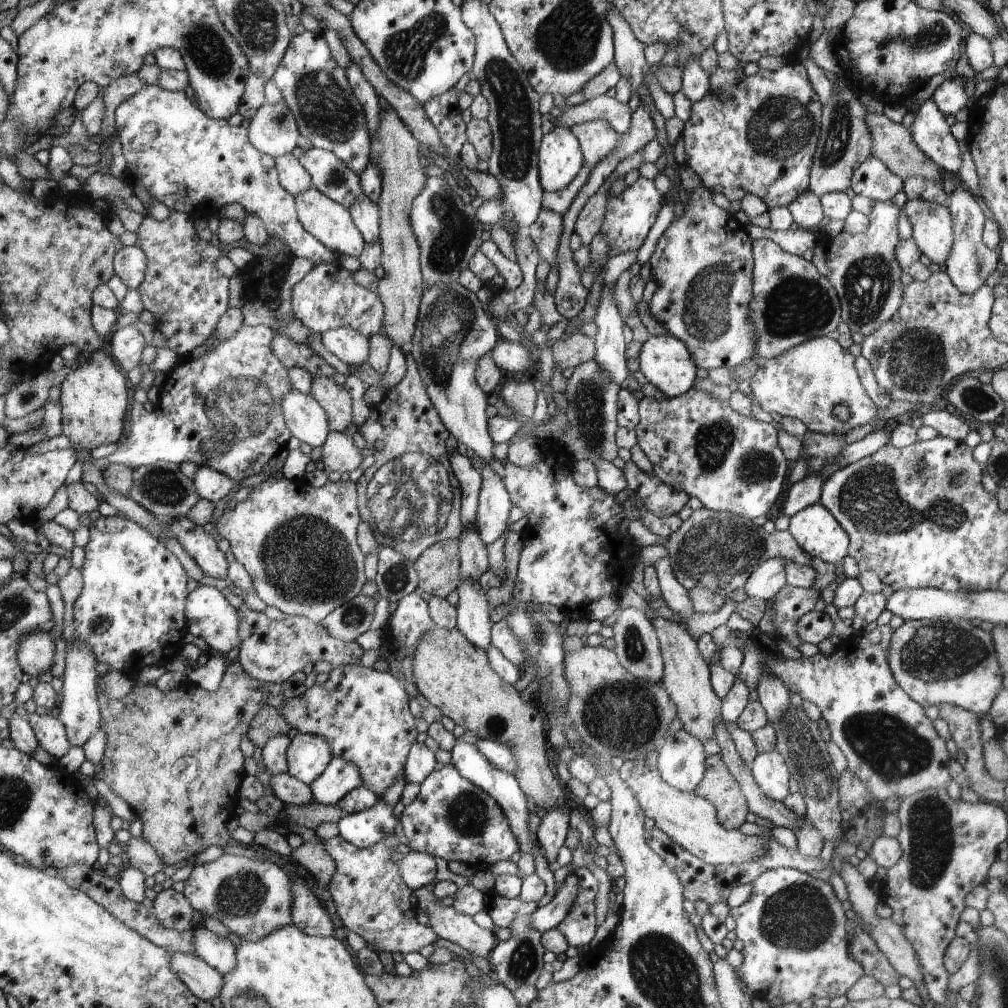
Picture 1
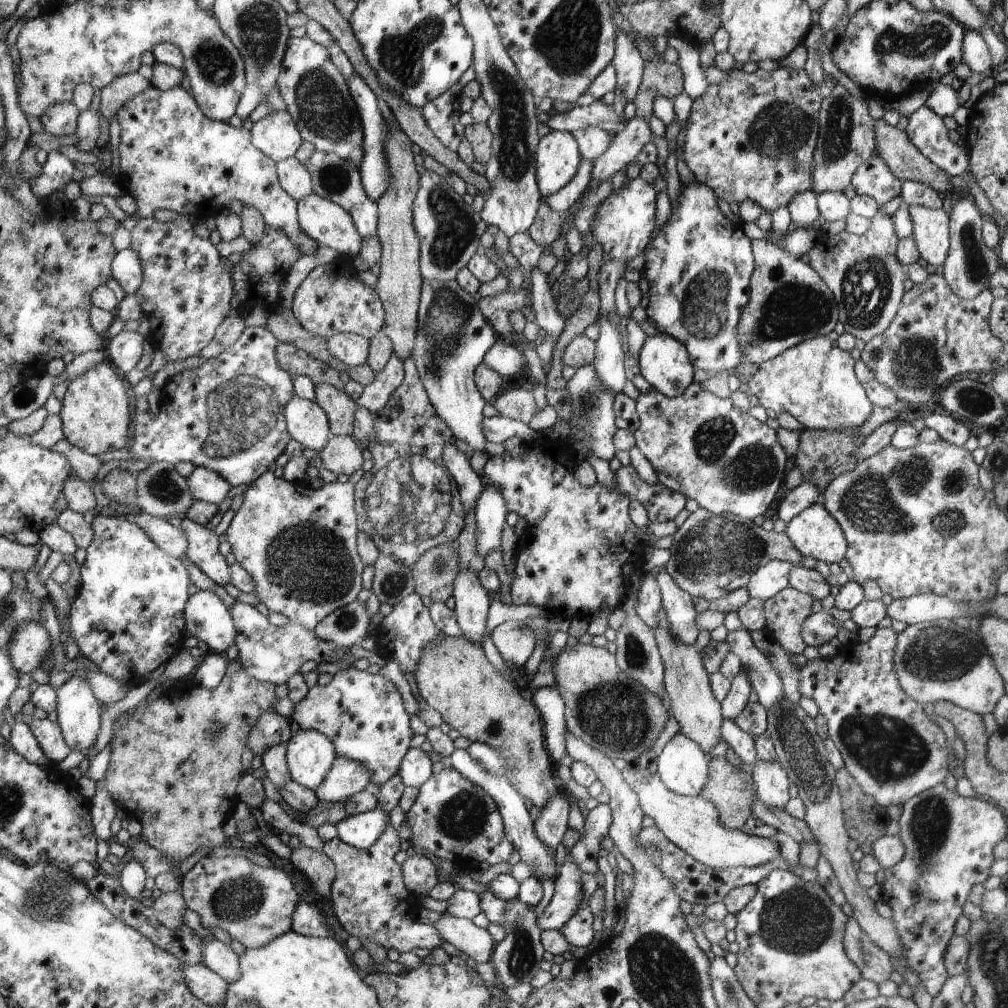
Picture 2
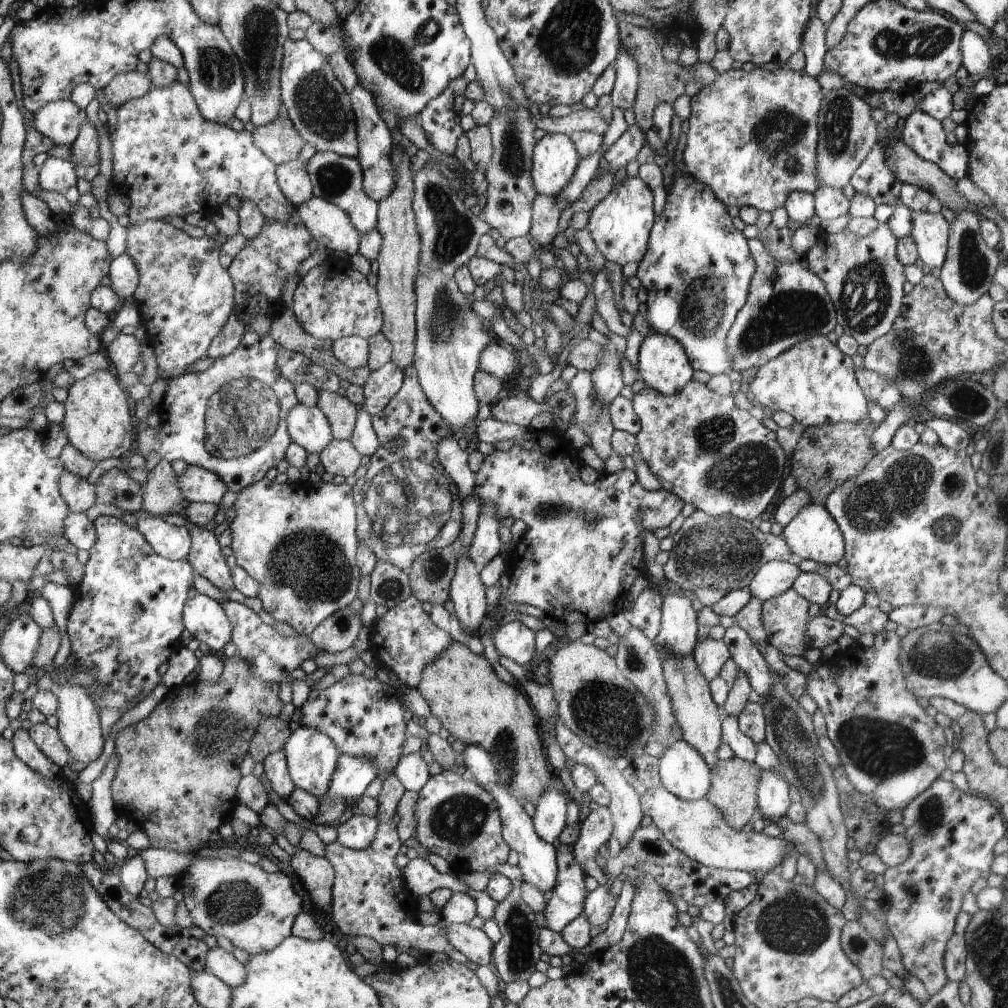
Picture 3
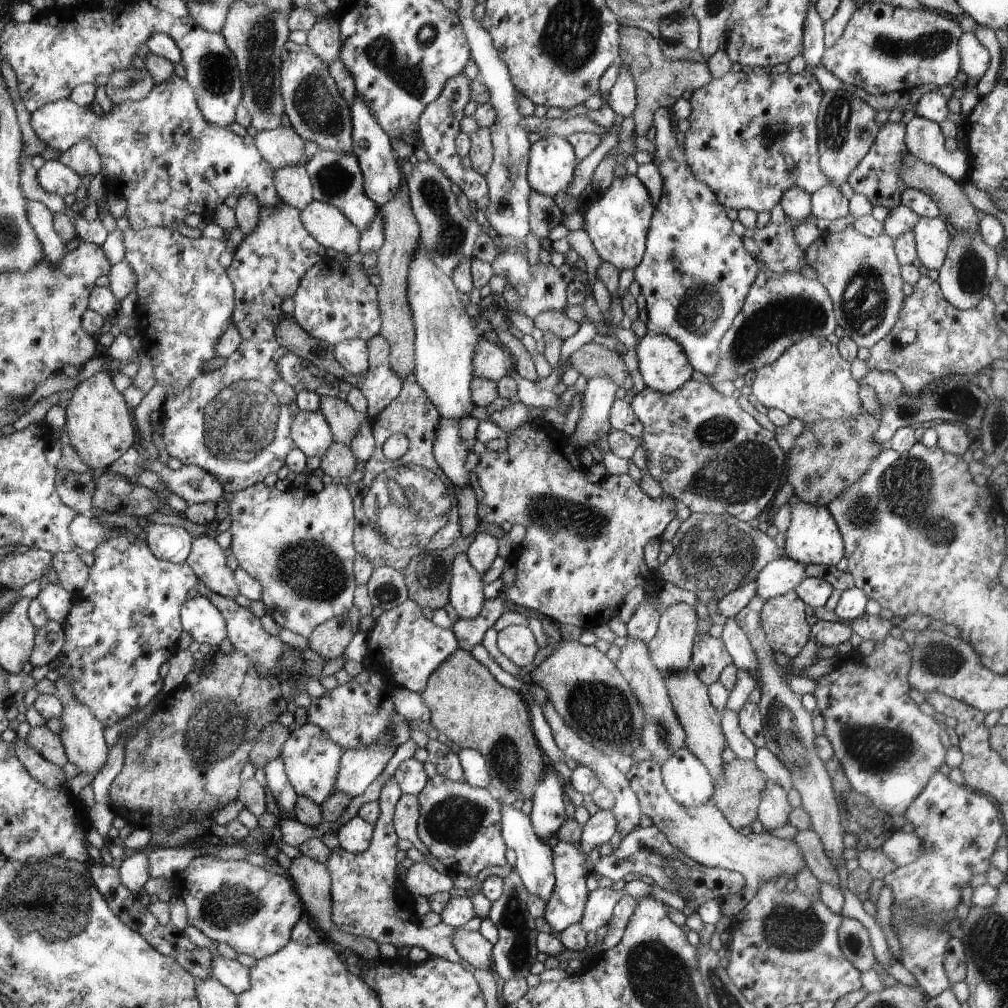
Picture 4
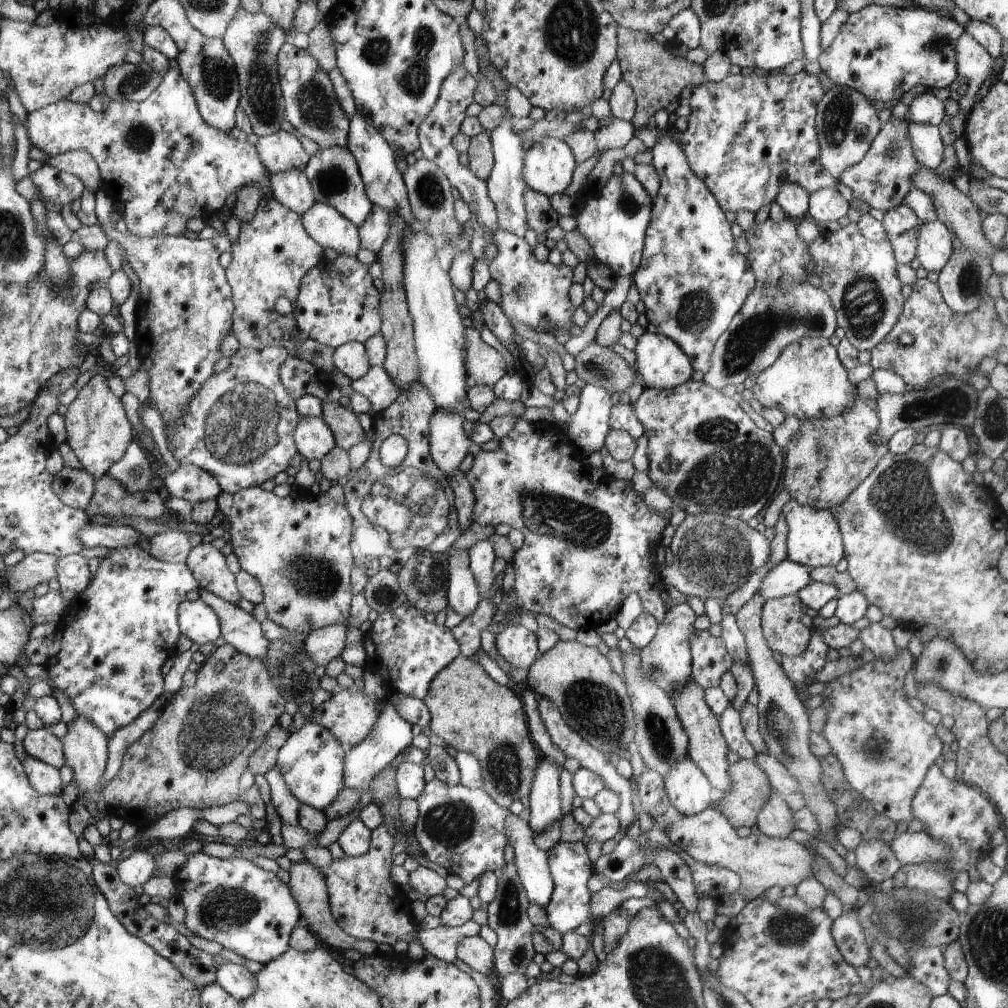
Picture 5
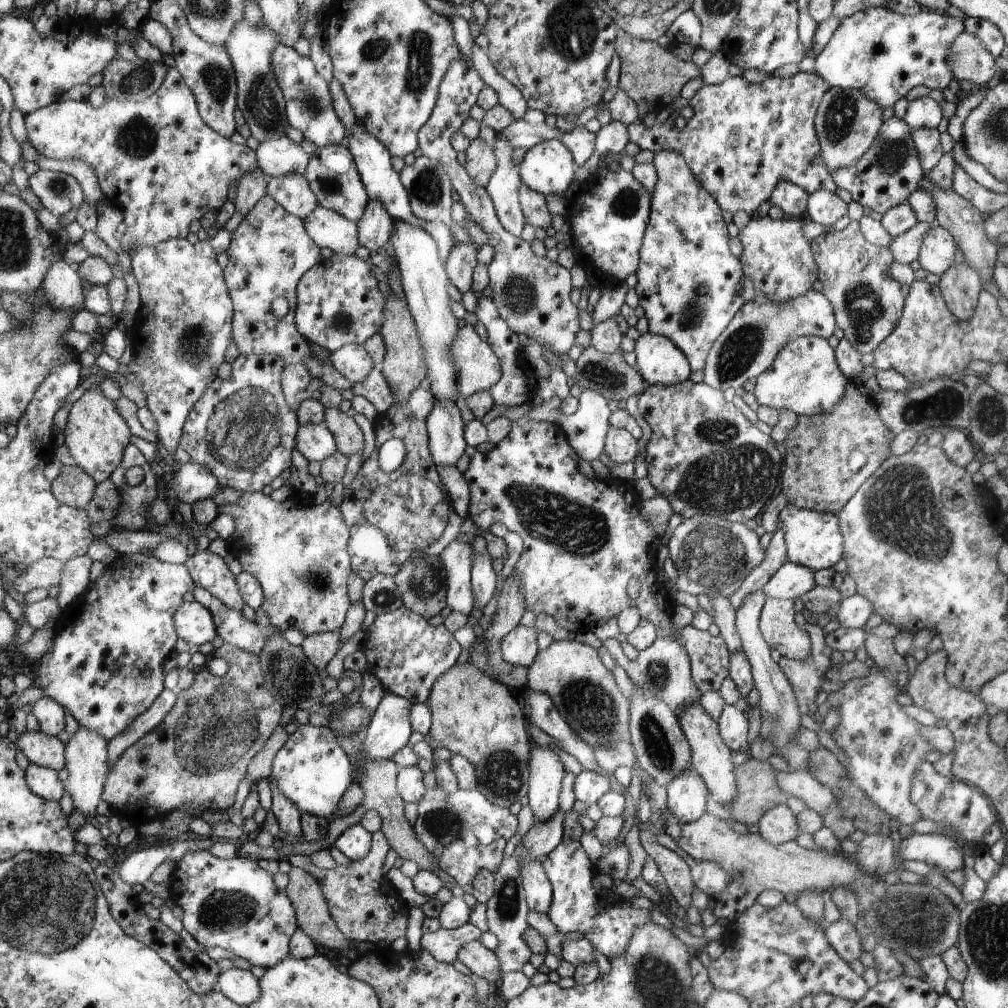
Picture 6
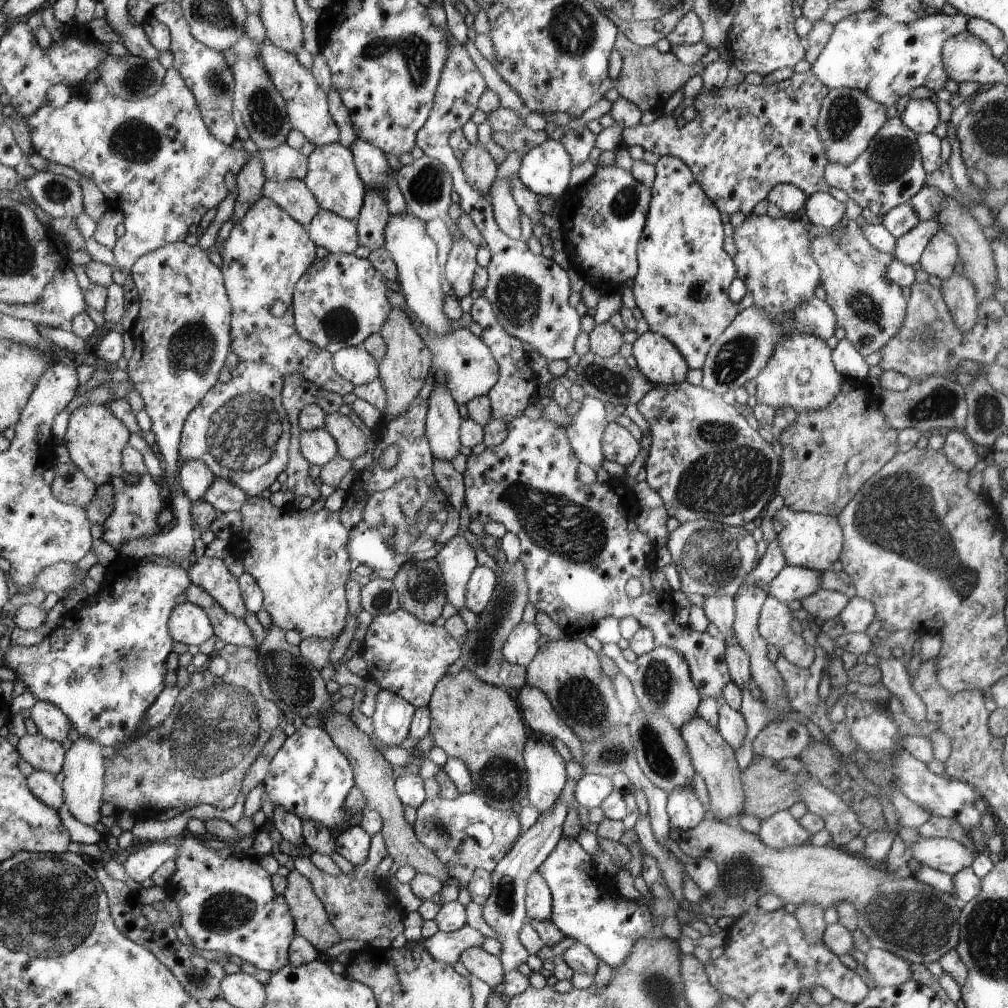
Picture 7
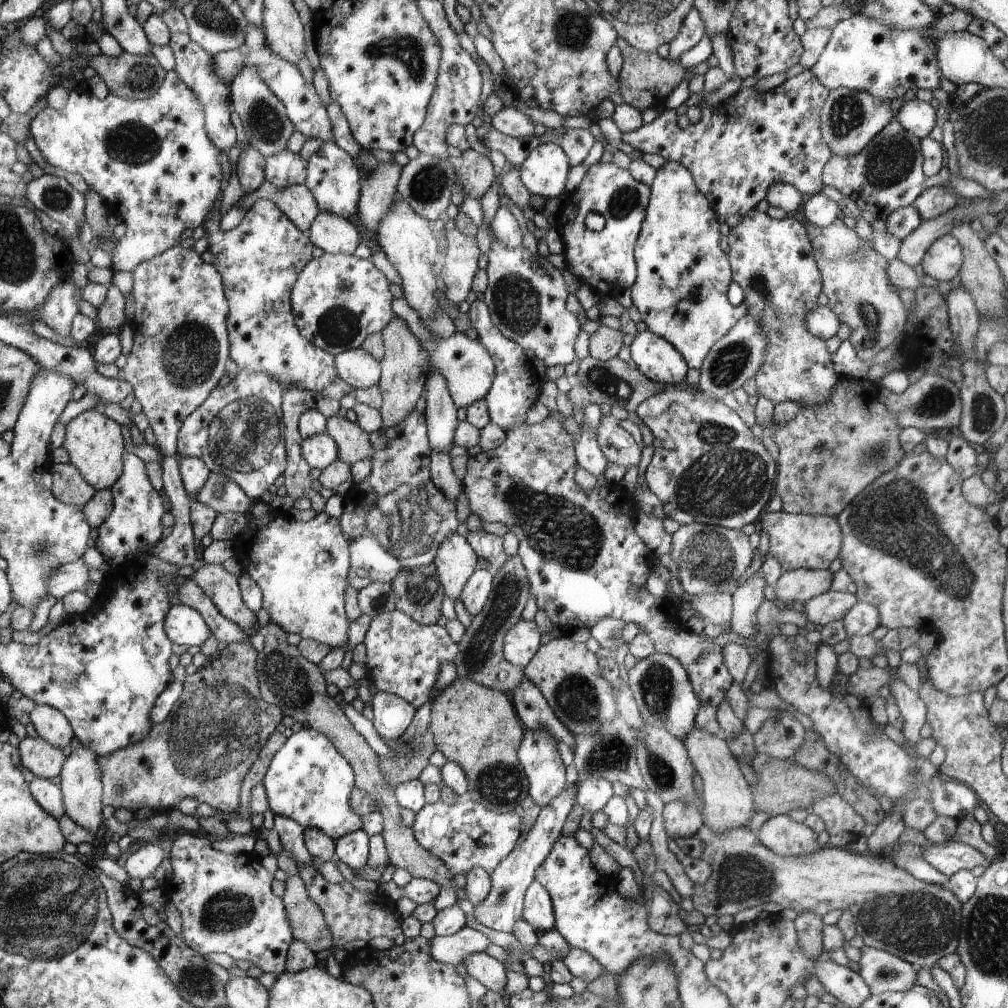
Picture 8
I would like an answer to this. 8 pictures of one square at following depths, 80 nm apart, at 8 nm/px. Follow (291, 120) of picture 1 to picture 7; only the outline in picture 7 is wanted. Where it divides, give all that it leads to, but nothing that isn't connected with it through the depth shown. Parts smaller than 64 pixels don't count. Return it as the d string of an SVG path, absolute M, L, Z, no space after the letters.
M286 143L275 149L260 151L263 173L268 181L285 181L298 179L303 181L307 173L309 158L299 150L289 147Z

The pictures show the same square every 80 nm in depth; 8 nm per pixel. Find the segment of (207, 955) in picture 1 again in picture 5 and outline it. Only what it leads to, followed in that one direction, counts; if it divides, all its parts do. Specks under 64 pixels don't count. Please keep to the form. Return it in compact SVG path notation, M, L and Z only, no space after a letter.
M228 961L227 964L217 966L218 982L228 994L240 1002L254 994L257 984L254 975L242 965L235 965Z

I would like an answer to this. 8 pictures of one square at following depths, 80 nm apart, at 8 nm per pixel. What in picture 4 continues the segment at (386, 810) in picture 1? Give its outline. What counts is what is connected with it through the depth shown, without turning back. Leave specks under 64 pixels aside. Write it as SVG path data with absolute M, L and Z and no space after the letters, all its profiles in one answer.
M357 815L336 830L335 835L338 837L340 848L358 854L371 845L374 830L375 825Z

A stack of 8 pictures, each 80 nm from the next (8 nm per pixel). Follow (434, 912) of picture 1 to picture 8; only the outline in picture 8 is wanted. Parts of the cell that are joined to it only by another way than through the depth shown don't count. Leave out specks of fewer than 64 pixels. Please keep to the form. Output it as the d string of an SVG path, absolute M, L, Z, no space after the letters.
M472 953L463 960L466 970L472 978L486 986L488 991L506 993L506 964L499 962L487 953Z

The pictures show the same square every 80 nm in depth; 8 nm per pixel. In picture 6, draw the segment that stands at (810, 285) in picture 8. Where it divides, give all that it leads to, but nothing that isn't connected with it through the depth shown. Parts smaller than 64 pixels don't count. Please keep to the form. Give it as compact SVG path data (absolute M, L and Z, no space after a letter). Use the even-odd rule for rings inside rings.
M754 215L748 224L739 229L737 237L743 246L742 254L738 257L743 264L743 273L751 280L757 293L762 293L773 303L785 303L812 290L816 282L818 267L813 255L810 241L804 236L803 228L805 218L784 217L781 219L770 218L769 215L759 217ZM802 336L786 343L771 365L757 376L753 391L759 405L812 416L832 410L846 394L850 380L837 365L835 352L824 337Z

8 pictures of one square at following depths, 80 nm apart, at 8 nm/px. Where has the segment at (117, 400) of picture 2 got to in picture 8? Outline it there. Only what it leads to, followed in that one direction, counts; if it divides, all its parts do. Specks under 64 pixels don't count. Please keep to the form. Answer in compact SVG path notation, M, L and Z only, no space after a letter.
M90 409L80 413L65 426L65 440L62 447L68 453L69 462L97 491L110 489L122 476L122 454L125 452L120 425L115 420Z

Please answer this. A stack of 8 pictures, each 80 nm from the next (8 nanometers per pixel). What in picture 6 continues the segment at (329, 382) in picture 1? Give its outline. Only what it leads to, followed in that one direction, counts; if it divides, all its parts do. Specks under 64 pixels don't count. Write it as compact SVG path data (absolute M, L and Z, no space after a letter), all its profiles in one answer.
M336 407L326 409L323 420L338 444L337 452L347 457L360 453L364 448L364 435L352 417L353 413L342 412Z

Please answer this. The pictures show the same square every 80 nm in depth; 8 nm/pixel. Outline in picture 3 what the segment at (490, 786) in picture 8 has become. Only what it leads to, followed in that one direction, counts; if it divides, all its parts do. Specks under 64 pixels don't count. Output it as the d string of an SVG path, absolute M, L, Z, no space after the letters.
M453 642L440 658L424 670L424 678L417 689L429 704L431 714L438 718L440 724L454 738L463 742L465 746L481 746L494 756L498 770L504 770L506 784L499 784L502 789L507 790L508 794L518 800L524 798L534 805L539 801L550 780L548 780L549 760L546 760L546 754L544 754L541 732L538 732L538 724L536 724L536 714L528 704L526 696L518 692L518 688L512 688L500 679L488 660L471 651L466 645Z

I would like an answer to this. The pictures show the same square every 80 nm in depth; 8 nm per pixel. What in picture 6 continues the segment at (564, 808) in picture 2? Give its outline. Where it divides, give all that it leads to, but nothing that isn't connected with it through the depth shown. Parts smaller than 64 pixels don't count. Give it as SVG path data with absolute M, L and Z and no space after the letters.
M536 745L531 750L529 789L524 802L531 806L535 824L557 813L565 773L560 757L549 746Z

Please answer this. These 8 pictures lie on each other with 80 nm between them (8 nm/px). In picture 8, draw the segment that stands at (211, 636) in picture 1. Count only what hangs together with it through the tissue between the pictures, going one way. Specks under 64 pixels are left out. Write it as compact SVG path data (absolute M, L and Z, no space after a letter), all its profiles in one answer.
M180 604L172 605L167 612L166 633L172 642L186 646L200 646L212 636L203 615L195 608Z

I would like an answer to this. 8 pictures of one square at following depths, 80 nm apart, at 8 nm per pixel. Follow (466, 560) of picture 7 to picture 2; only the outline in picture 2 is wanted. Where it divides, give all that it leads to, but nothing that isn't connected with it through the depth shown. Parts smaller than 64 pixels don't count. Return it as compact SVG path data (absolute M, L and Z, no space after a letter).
M459 569L453 590L454 612L464 637L481 644L486 634L486 614L490 598L476 573L473 570Z

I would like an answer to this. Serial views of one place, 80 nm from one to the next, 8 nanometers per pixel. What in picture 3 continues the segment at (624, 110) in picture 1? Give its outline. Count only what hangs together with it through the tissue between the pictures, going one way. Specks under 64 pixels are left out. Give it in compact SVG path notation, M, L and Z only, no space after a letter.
M586 109L573 110L572 113L565 117L541 117L539 114L531 116L531 120L535 123L536 128L544 130L548 134L562 133L570 136L573 132L578 130L584 132L593 132L603 135L609 127L599 115L599 110Z

